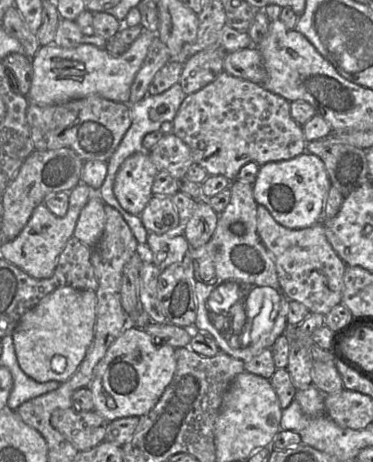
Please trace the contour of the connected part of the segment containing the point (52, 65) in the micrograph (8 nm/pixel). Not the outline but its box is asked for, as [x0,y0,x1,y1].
[27,30,156,106]

